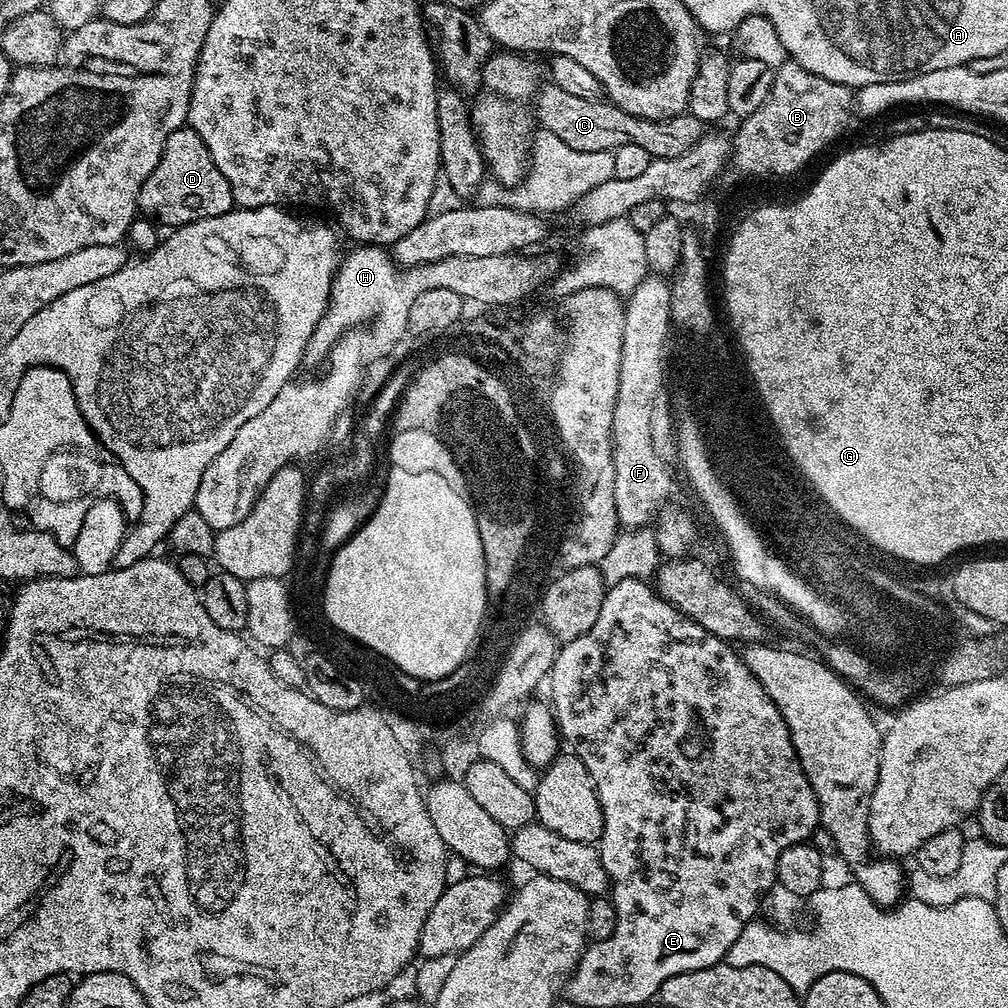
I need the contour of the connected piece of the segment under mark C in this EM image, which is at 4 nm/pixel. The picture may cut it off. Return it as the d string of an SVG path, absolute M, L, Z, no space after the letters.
M551 82L545 83L534 97L534 118L543 131L558 134L558 138L562 138L562 142L566 142L570 150L613 153L618 150L618 146L639 146L646 149L646 154L650 154L654 160L678 158L686 154L686 150L693 148L706 135L704 121L694 118L691 114L671 116L669 120L638 118L632 114L626 114L626 110L622 110L607 99L578 98L574 94L566 94L566 90L558 90L558 86L554 86Z

